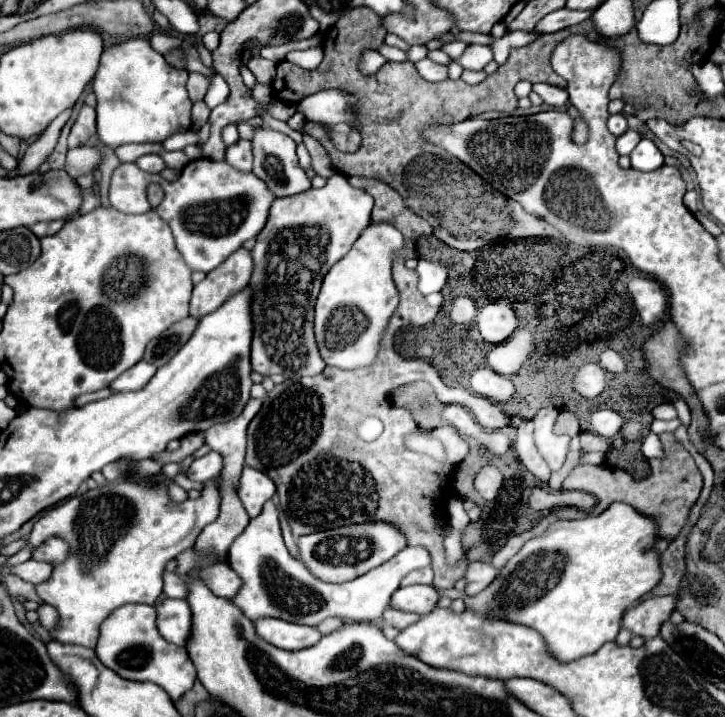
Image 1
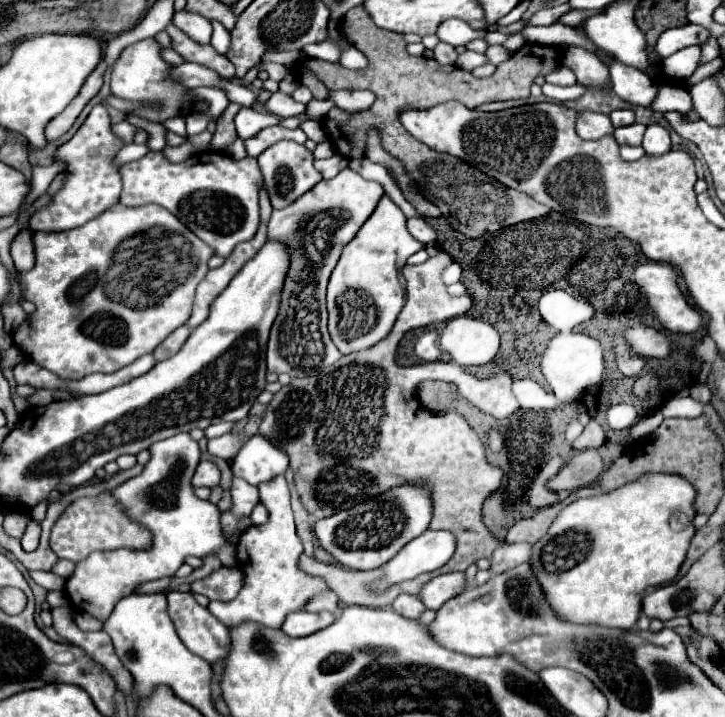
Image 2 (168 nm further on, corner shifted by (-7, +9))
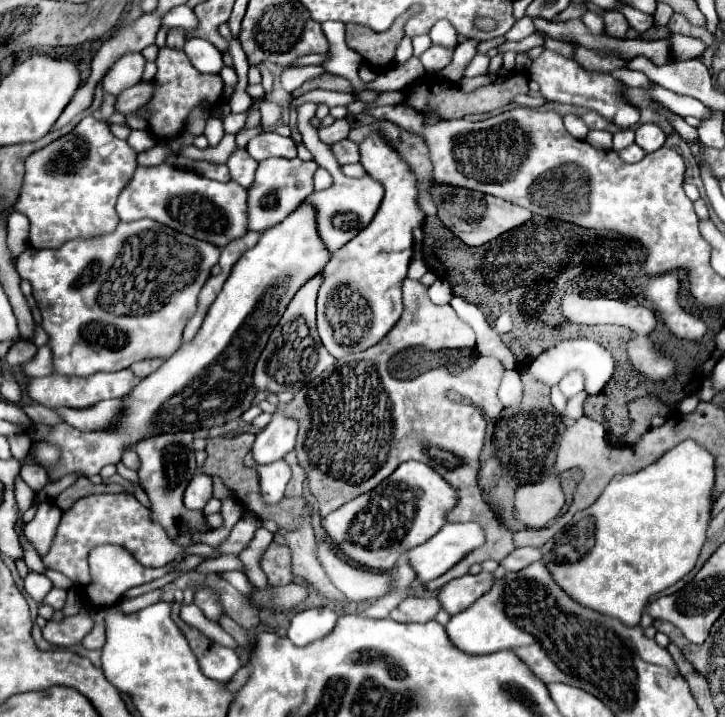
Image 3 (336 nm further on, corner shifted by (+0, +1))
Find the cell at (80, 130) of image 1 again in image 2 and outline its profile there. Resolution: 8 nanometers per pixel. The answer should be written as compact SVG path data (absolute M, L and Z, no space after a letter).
M96 105L84 125L74 133L74 137L60 145L54 153L54 161L64 163L64 185L52 195L50 203L30 217L32 231L66 231L84 225L86 221L98 217L106 209L114 207L120 199L122 179L120 165L114 163L124 141L114 135L110 125L110 115L104 105Z

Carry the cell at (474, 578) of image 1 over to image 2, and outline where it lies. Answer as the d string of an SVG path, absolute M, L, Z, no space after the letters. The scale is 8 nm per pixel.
M504 543L502 547L498 547L492 553L492 557L490 557L492 567L490 569L494 573L504 573L508 569L514 569L530 559L530 549L532 549L530 543L512 543L512 545Z

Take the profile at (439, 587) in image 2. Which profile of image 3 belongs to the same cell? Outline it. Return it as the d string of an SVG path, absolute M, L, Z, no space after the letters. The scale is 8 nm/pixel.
M491 573L463 575L459 579L449 581L445 587L441 587L437 593L437 599L449 615L455 615L467 609L471 603L475 603L483 593L491 589L491 585L493 585Z

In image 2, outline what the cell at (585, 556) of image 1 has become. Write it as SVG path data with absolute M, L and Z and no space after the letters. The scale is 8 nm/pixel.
M646 473L614 491L578 499L564 507L548 533L534 543L530 559L556 615L570 623L632 629L640 617L646 591L670 583L686 559L690 541L696 533L694 497L696 489L682 475Z

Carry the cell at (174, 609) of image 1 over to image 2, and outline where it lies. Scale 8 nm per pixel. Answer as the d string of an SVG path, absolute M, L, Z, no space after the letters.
M170 591L168 595L168 613L176 625L176 631L182 639L182 643L198 657L206 659L208 663L222 661L230 653L230 631L226 625L222 625L216 617L210 615L210 611L202 605L198 605L192 597L192 593L182 593L182 591Z

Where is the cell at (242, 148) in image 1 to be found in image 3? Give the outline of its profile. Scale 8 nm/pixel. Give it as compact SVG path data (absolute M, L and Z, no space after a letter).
M261 133L247 143L247 153L255 161L263 161L269 157L297 157L297 147L291 137L281 137L277 133Z

